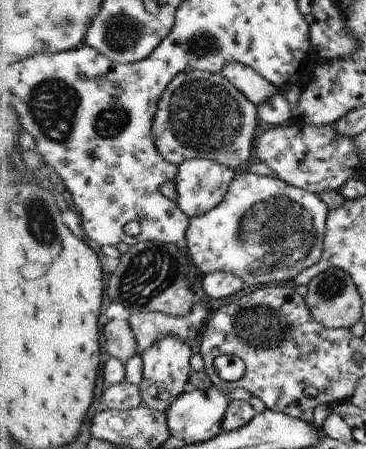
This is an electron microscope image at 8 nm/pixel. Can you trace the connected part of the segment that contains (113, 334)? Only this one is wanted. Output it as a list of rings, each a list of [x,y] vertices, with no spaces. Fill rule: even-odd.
[[[112,319],[105,330],[106,348],[110,355],[127,362],[139,351],[139,342],[130,320]]]

